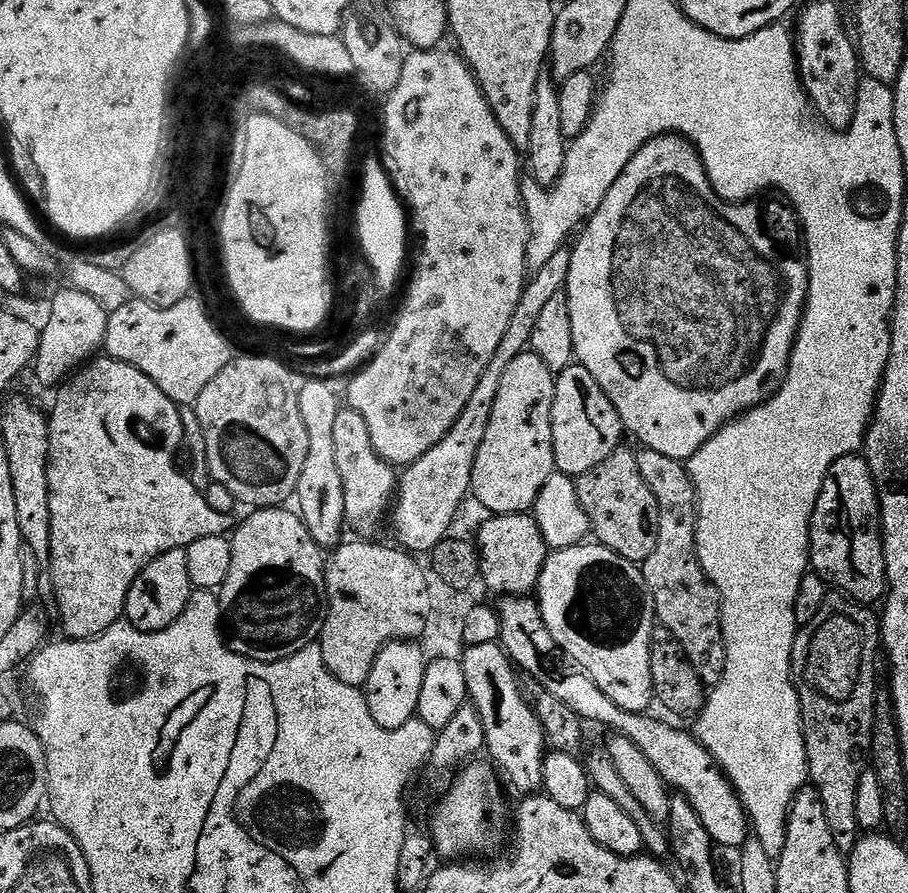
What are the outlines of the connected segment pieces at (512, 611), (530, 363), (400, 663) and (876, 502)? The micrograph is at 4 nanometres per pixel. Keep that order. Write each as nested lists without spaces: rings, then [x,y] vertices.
[[[504,596],[498,604],[500,614],[500,639],[509,660],[527,679],[536,680],[550,694],[554,694],[574,714],[578,714],[581,720],[589,725],[601,724],[604,728],[613,728],[613,733],[630,738],[646,758],[650,758],[650,766],[658,770],[673,793],[683,798],[694,808],[698,818],[702,818],[702,826],[710,834],[713,843],[717,847],[743,848],[745,842],[750,838],[750,821],[744,804],[736,792],[736,788],[728,781],[728,777],[717,766],[716,759],[706,751],[699,740],[691,731],[671,728],[660,721],[653,714],[643,712],[627,712],[606,694],[596,683],[583,672],[583,670],[571,670],[564,672],[564,664],[569,663],[567,654],[554,642],[554,634],[550,634],[550,626],[542,618],[542,610],[535,599],[528,596]]]
[[[531,350],[518,354],[510,366],[506,366],[506,374],[502,374],[502,382],[498,382],[498,398],[494,398],[494,414],[490,414],[490,426],[486,430],[486,439],[478,446],[478,458],[474,462],[471,495],[485,508],[485,513],[494,516],[509,516],[519,512],[528,514],[535,509],[536,499],[546,486],[546,478],[556,471],[554,458],[554,442],[552,441],[552,407],[554,406],[554,390],[556,376],[547,368],[542,358]]]
[[[395,640],[374,658],[370,678],[362,691],[370,718],[374,718],[382,730],[398,730],[398,726],[406,726],[406,722],[417,719],[418,697],[422,695],[422,678],[426,674],[426,655],[420,646],[410,640]]]
[[[863,455],[843,456],[834,462],[834,466],[830,466],[810,522],[808,558],[811,571],[849,600],[861,606],[872,606],[875,600],[880,602],[885,599],[888,591],[888,567],[884,553],[884,534],[880,526],[880,495],[876,493],[872,471]]]

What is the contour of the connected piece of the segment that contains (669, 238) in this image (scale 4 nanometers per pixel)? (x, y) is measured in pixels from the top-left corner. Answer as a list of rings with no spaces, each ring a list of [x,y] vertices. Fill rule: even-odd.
[[[679,134],[654,136],[650,142],[646,142],[646,146],[642,146],[642,150],[638,150],[638,154],[634,154],[634,158],[630,158],[626,170],[622,170],[622,174],[618,174],[618,182],[614,182],[614,186],[610,186],[610,194],[606,194],[606,198],[602,198],[602,206],[598,206],[594,215],[588,217],[579,233],[579,236],[581,235],[580,241],[577,242],[576,248],[571,249],[572,261],[570,262],[566,293],[569,306],[574,306],[576,320],[582,322],[580,314],[578,314],[580,294],[586,294],[586,292],[590,294],[592,286],[588,286],[588,284],[600,284],[600,286],[594,286],[592,292],[598,294],[598,298],[606,298],[600,302],[606,304],[606,308],[602,312],[608,312],[608,314],[602,314],[602,316],[608,316],[608,318],[604,318],[608,326],[600,328],[602,338],[600,340],[596,338],[596,342],[600,342],[600,344],[592,344],[590,332],[573,334],[573,340],[578,340],[578,346],[573,346],[573,350],[575,354],[582,354],[582,356],[574,356],[574,358],[584,358],[580,365],[586,370],[590,370],[594,382],[598,382],[598,386],[602,386],[602,390],[606,394],[606,398],[610,398],[614,410],[618,410],[627,435],[629,437],[637,436],[643,447],[658,450],[658,454],[666,454],[666,458],[687,462],[694,453],[702,450],[702,446],[706,442],[710,442],[710,438],[714,438],[714,434],[718,434],[718,430],[722,426],[726,426],[736,417],[744,415],[751,408],[756,408],[767,402],[784,383],[796,335],[804,317],[804,304],[808,301],[808,262],[802,251],[802,229],[795,211],[783,199],[775,199],[759,200],[753,198],[747,202],[729,202],[722,199],[712,188],[704,164],[696,152],[696,147],[690,141]],[[610,272],[628,272],[630,324],[628,324],[628,314],[622,314],[622,322],[618,320],[616,298],[612,296],[612,290],[610,290]]]

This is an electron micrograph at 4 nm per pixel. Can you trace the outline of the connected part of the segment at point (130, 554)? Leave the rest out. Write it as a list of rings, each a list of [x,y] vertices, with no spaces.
[[[111,358],[104,360],[93,359],[85,363],[71,378],[64,381],[56,393],[56,401],[52,404],[52,412],[47,417],[49,428],[49,460],[48,460],[48,478],[49,478],[49,500],[50,500],[50,574],[54,582],[54,594],[57,596],[58,610],[60,617],[58,624],[64,627],[63,635],[69,640],[89,640],[95,636],[101,636],[110,626],[121,623],[124,616],[124,607],[126,598],[130,594],[130,586],[162,554],[170,550],[179,548],[188,549],[198,538],[218,538],[219,536],[228,536],[233,531],[234,520],[232,516],[218,514],[206,502],[204,493],[199,492],[191,485],[189,477],[184,472],[180,473],[180,468],[176,465],[176,451],[181,451],[184,434],[182,428],[182,419],[179,414],[181,405],[175,404],[142,370],[134,370],[126,362],[118,362]]]

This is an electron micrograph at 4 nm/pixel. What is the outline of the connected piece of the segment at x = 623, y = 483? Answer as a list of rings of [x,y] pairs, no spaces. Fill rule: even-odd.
[[[621,446],[610,454],[610,458],[598,462],[594,470],[586,470],[586,474],[575,477],[578,490],[578,502],[582,502],[582,510],[586,510],[586,518],[592,523],[591,535],[601,544],[605,544],[614,554],[626,558],[632,564],[643,565],[650,554],[654,554],[654,546],[658,546],[658,502],[654,502],[654,494],[650,494],[650,486],[642,479],[638,471],[638,458],[633,449]]]

